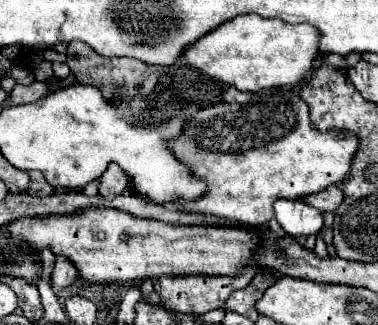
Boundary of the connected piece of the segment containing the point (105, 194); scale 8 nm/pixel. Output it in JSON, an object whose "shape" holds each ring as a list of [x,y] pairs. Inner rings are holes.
{"shape":[[[110,164],[108,170],[100,178],[100,196],[106,200],[112,200],[118,194],[126,192],[128,186],[130,186],[128,174],[118,164]]]}

